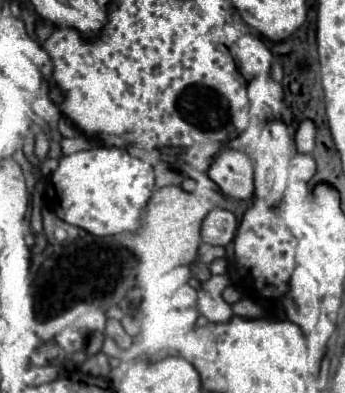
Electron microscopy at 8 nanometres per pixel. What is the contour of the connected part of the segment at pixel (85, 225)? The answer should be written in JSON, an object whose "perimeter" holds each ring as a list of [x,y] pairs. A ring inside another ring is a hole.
{"perimeter":[[[96,147],[62,155],[50,179],[58,183],[56,193],[64,209],[64,221],[100,237],[124,231],[136,233],[142,225],[142,209],[154,189],[152,167],[118,147]]]}

